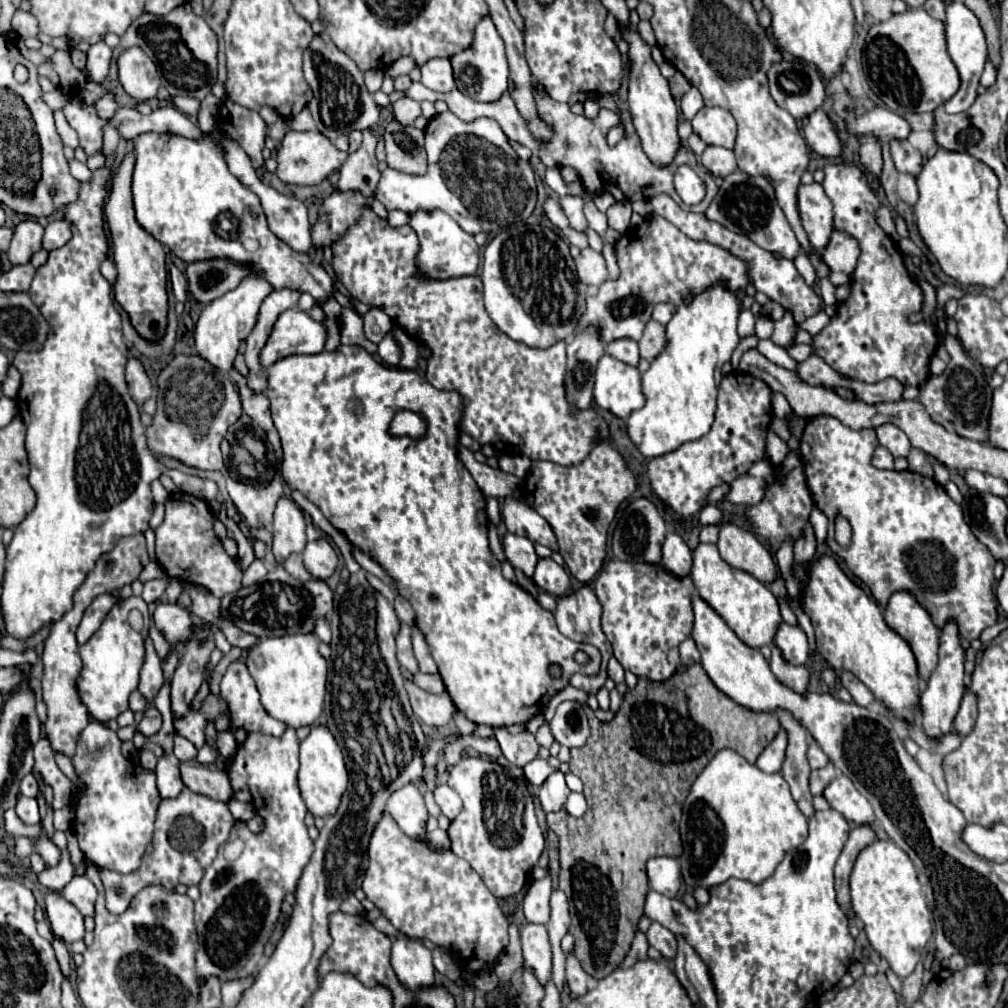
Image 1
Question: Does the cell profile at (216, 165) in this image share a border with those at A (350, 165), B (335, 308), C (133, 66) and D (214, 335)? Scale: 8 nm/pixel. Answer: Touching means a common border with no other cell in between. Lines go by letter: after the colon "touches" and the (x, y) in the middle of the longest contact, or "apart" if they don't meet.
A: apart
B: touches (325, 301)
C: apart
D: touches (265, 278)

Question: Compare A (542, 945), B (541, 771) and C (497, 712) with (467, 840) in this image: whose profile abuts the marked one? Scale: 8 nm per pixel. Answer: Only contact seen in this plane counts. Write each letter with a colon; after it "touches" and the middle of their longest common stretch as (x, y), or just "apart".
A: apart
B: touches (526, 782)
C: apart

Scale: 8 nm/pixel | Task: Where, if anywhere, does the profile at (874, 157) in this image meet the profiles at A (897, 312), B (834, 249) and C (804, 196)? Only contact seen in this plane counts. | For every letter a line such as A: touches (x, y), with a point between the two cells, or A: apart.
A: touches (863, 168)
B: apart
C: apart

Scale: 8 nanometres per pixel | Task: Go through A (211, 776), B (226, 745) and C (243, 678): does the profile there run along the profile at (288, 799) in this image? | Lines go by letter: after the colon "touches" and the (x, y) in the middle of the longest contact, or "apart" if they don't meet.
A: touches (230, 780)
B: touches (235, 753)
C: touches (267, 733)

